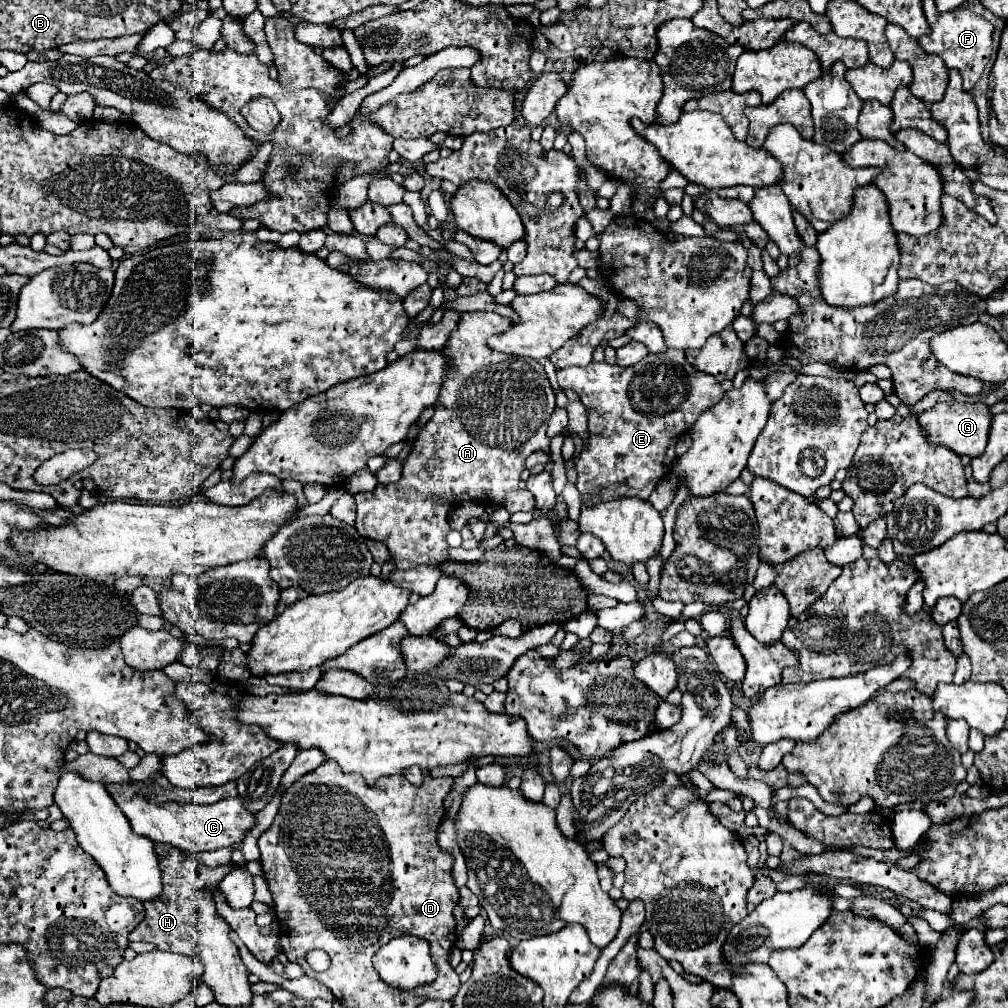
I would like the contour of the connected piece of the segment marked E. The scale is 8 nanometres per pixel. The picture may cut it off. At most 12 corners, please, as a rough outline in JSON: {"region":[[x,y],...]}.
{"region":[[679,350],[557,370],[587,504],[647,500],[725,394]]}

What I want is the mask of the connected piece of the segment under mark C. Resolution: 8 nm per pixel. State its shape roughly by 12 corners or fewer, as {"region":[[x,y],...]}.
{"region":[[107,786],[135,834],[189,854],[233,848],[255,826],[239,796],[151,804]]}

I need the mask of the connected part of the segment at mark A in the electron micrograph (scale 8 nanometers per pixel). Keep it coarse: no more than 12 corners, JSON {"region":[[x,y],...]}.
{"region":[[463,312],[453,370],[395,484],[355,494],[397,568],[447,560],[447,512],[531,512],[549,450],[537,362],[487,348],[511,328]]}

